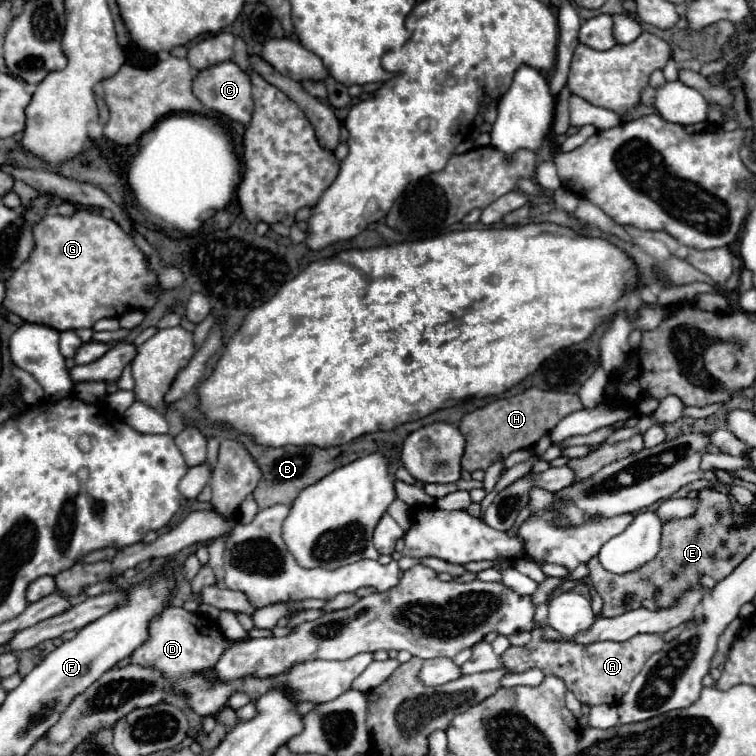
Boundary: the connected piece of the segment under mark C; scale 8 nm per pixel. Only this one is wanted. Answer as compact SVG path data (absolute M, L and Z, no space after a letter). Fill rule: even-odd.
M219 62L211 68L205 68L197 74L193 80L193 92L195 96L211 110L217 110L231 120L237 120L241 124L247 124L253 114L253 100L251 100L251 78L247 72L243 72L235 62Z

